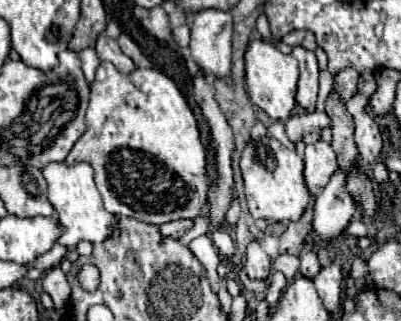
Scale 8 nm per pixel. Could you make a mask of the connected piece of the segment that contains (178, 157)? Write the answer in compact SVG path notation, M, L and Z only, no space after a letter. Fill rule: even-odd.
M102 61L98 65L98 71L96 71L96 79L90 87L90 105L88 105L88 111L86 111L86 133L74 143L72 151L68 153L66 157L66 165L74 165L74 163L90 163L94 167L94 179L96 179L96 185L98 185L98 191L104 199L104 207L114 213L114 215L124 215L124 217L132 217L132 219L138 219L138 221L144 221L144 223L154 223L154 225L162 225L162 223L168 223L168 221L174 221L174 219L194 219L196 215L200 215L202 207L208 203L208 189L210 189L210 181L206 177L206 151L204 151L204 145L200 141L200 131L198 131L198 123L196 123L196 117L194 113L190 111L182 91L176 87L176 83L164 75L162 71L158 69L134 69L132 73L124 75L120 73L112 63L108 61Z

